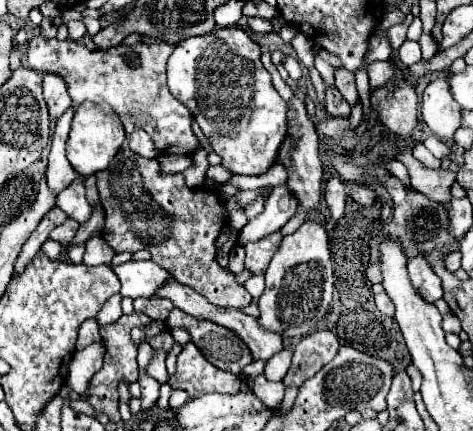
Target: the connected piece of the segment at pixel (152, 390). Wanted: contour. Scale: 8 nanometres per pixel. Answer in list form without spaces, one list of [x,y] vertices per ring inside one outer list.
[[[144,370],[140,372],[138,382],[140,382],[140,386],[142,386],[142,398],[140,398],[140,400],[142,400],[142,410],[148,410],[148,408],[152,408],[152,406],[156,404],[156,400],[158,400],[160,382],[154,380],[154,378],[150,378]]]

